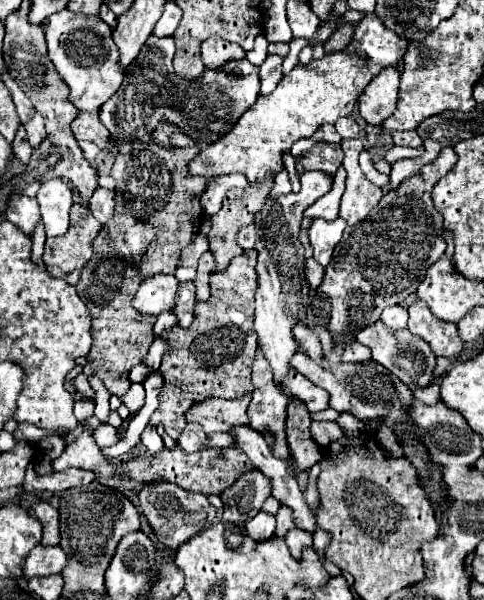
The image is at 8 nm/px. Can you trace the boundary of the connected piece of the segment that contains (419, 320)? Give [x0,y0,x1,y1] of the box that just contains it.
[407,300,464,356]

